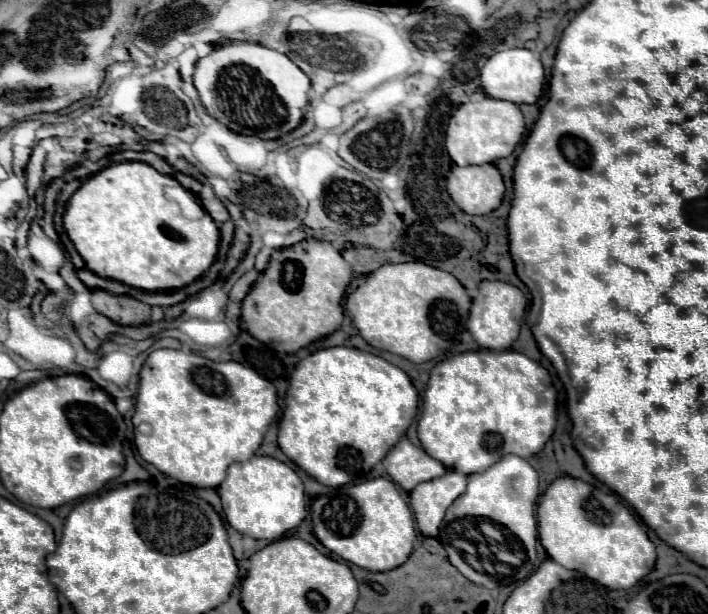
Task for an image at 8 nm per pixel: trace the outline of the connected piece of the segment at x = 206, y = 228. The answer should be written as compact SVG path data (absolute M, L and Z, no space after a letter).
M121 162L111 164L105 170L93 174L75 192L63 214L63 226L69 240L85 260L87 270L101 278L117 280L131 288L147 292L183 288L197 280L203 272L207 272L217 254L219 228L207 214L203 214L199 220L185 218L181 206L165 194L165 188L171 186L177 186L171 176L159 174L153 166L145 162Z

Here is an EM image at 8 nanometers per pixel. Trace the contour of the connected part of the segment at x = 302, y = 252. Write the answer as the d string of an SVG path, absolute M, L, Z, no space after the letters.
M305 238L289 248L275 250L269 266L243 298L241 318L253 338L277 352L297 352L311 342L333 334L343 322L343 294L351 282L351 266L331 242Z

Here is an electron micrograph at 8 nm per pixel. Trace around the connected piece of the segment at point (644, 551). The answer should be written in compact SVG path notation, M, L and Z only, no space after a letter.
M571 476L557 478L539 500L537 522L539 522L539 540L547 550L547 554L557 564L569 570L577 570L611 590L631 588L643 576L647 576L655 566L655 546L647 538L645 530L635 520L635 516L627 510L627 506L621 504L621 500L615 494L605 494L583 480L577 480Z

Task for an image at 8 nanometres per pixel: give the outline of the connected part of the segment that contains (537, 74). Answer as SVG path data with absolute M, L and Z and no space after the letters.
M511 48L493 54L481 68L481 84L487 96L509 100L513 104L535 104L541 96L545 70L539 56L527 48Z

